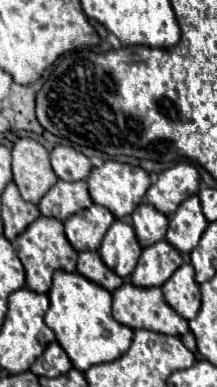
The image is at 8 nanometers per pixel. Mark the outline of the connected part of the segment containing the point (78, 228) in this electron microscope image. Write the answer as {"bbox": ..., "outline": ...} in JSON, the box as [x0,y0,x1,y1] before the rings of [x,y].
{"bbox":[63,204,115,252],"outline":[[[93,204],[91,208],[81,210],[79,214],[67,218],[63,224],[71,246],[77,252],[83,252],[83,250],[97,250],[101,246],[105,232],[113,222],[115,218],[105,206]]]}

